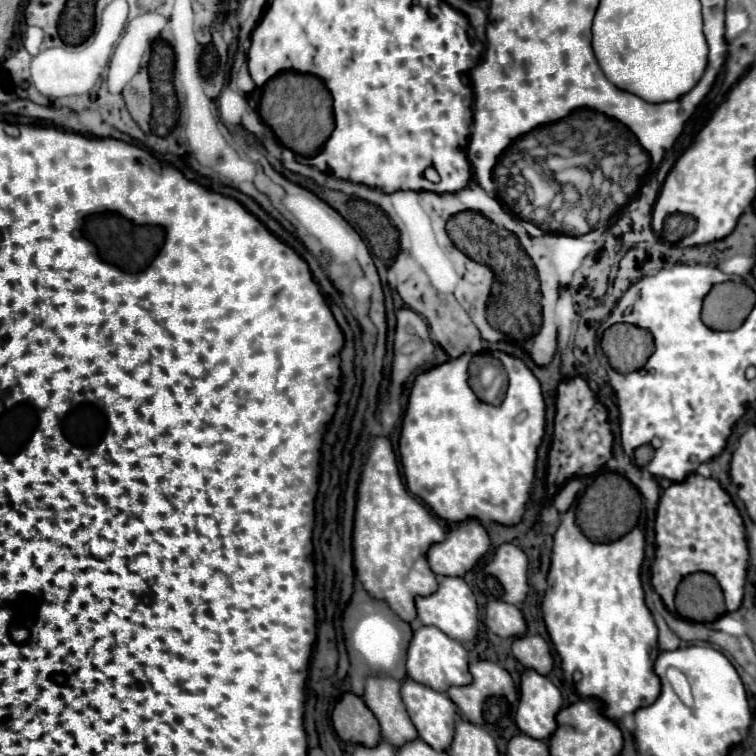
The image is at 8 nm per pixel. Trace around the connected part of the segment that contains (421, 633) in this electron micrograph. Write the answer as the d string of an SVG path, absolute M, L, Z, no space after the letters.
M422 626L414 632L408 648L406 670L408 670L408 678L436 692L446 692L450 686L466 686L472 682L468 670L468 652L464 650L464 646L434 626Z

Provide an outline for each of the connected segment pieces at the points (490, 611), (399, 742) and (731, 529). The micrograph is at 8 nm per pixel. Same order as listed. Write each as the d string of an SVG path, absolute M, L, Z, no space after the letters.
M492 600L486 606L486 626L502 638L524 636L528 630L522 612L512 604L502 604L502 600Z
M370 676L366 682L364 702L378 718L384 742L392 744L394 748L400 748L406 742L418 738L418 732L400 698L400 682L392 678Z
M690 474L686 480L668 486L660 496L656 512L656 558L650 568L652 586L662 596L666 608L672 608L674 588L686 574L708 572L720 582L728 612L738 610L744 594L746 568L748 546L744 522L720 482Z

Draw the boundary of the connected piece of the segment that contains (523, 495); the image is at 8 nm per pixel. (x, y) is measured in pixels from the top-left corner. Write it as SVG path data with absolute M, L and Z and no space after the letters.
M496 352L496 356L506 366L510 378L506 400L500 406L480 402L470 390L468 354L420 374L408 398L408 408L404 414L400 434L400 458L404 466L406 484L408 490L414 496L422 498L436 516L448 522L478 520L514 526L522 520L526 502L530 498L530 488L534 484L536 474L538 446L542 442L546 428L546 404L540 382L522 360L508 356L504 352Z

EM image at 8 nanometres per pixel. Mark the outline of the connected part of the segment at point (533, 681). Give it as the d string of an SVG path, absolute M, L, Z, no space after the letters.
M534 670L522 674L516 724L524 734L536 740L548 740L556 730L560 706L562 694L546 676Z

